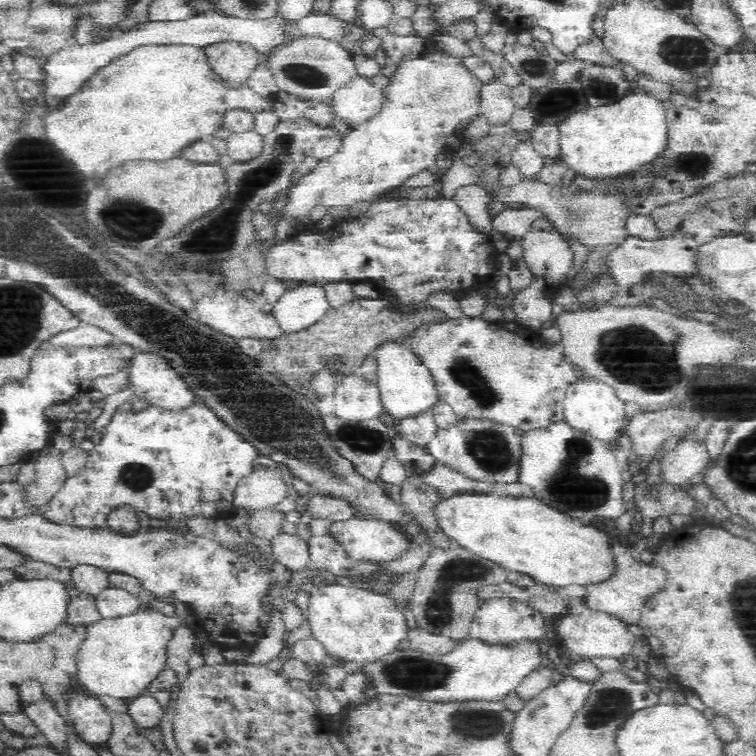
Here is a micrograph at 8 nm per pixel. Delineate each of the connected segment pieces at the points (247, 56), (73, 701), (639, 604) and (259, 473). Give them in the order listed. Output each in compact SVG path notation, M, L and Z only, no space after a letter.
M222 40L204 48L209 63L218 76L225 77L229 84L247 80L260 61L260 53L244 40Z
M72 694L67 698L68 716L77 730L77 736L90 746L107 743L113 732L111 715L105 704L94 695Z
M628 553L619 554L616 557L616 576L599 585L588 586L586 588L588 597L585 598L585 602L590 609L617 616L627 625L637 624L646 600L656 595L656 592L661 593L664 590L664 584L669 579L669 572L653 562L646 564L640 559L634 559Z
M257 466L234 488L232 506L252 511L274 508L286 497L286 488L278 466L276 469Z

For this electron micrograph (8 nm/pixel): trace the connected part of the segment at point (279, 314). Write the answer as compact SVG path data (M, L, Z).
M300 283L287 287L272 313L283 332L294 332L316 323L332 308L322 285Z

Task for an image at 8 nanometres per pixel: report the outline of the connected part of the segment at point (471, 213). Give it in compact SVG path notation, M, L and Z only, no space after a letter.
M476 186L459 188L453 199L458 203L460 210L467 216L470 226L484 235L493 235L491 218L487 215L490 197L484 189Z

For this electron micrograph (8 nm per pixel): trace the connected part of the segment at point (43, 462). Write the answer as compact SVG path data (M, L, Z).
M48 449L41 453L34 463L35 478L26 487L26 496L30 504L42 507L48 504L69 478L61 463L61 452Z

